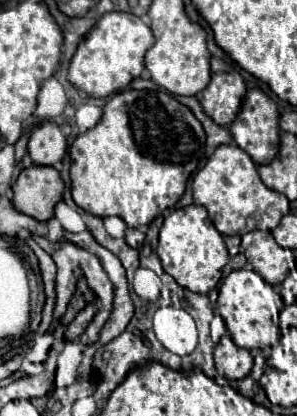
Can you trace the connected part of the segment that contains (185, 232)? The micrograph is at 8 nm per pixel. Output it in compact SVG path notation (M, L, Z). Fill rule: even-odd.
M189 205L183 209L175 209L171 215L165 217L161 233L159 233L159 247L157 255L163 263L163 269L185 289L193 293L209 293L221 281L223 267L229 261L227 247L223 243L221 233L213 227L205 207Z

